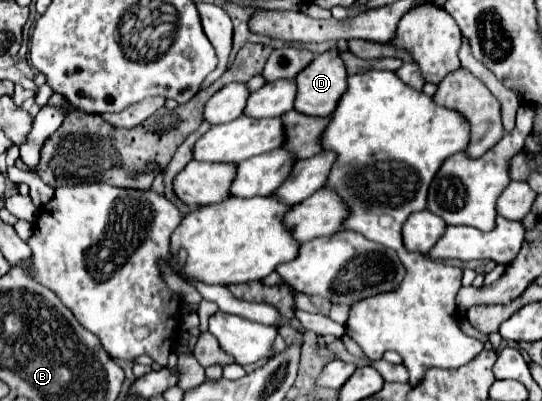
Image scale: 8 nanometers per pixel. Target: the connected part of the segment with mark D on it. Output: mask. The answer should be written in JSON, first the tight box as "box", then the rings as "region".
{"box":[294,50,346,118],"region":[[[328,50],[320,56],[316,56],[296,78],[296,100],[294,100],[294,110],[306,116],[318,116],[318,118],[328,118],[334,108],[338,98],[344,94],[346,90],[346,68],[338,56],[338,50]]]}

